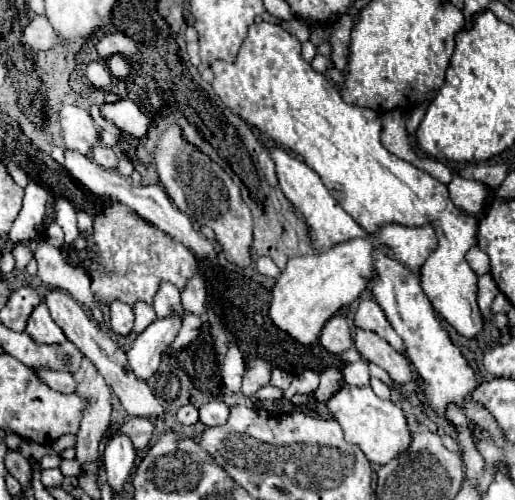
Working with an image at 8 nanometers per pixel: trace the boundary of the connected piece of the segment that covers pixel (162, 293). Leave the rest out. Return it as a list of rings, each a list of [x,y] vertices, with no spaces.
[[[170,282],[160,284],[152,306],[156,310],[156,316],[168,316],[170,312],[174,312],[174,308],[178,308],[178,312],[184,314],[182,304],[180,304],[180,290]]]

